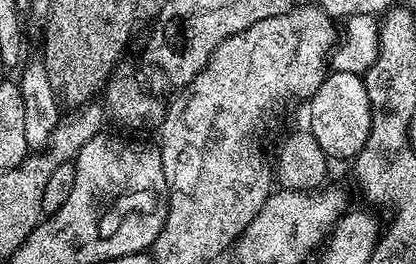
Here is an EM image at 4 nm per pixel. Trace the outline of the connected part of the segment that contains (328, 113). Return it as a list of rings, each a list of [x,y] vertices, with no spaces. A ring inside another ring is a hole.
[[[343,71],[329,72],[308,101],[307,107],[309,109],[306,125],[312,137],[316,137],[320,149],[324,149],[327,157],[333,157],[335,160],[353,160],[364,145],[368,129],[371,128],[371,105],[363,76]]]

